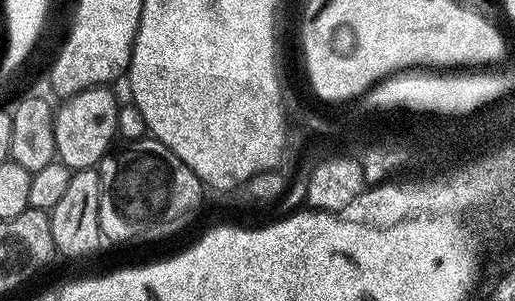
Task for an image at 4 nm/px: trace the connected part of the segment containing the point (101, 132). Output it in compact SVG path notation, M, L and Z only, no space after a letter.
M95 85L92 89L80 91L74 97L65 98L61 102L62 106L57 106L54 115L56 157L70 170L95 168L115 144L120 101L114 98L112 90L105 85Z

